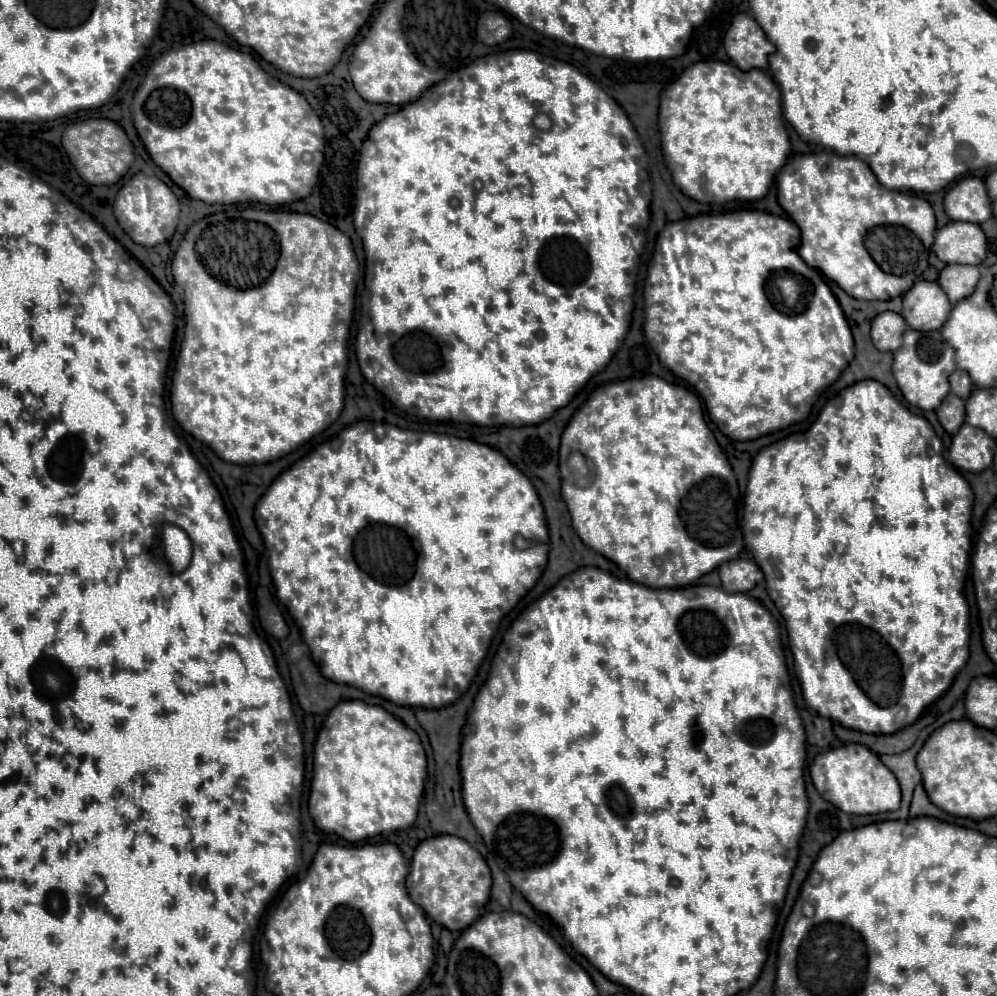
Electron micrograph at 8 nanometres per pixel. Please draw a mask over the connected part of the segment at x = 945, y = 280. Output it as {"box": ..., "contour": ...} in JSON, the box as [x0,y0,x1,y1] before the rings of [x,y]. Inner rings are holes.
{"box":[937,264,981,304],"contour":[[[949,264],[941,270],[937,282],[945,290],[945,294],[949,296],[951,304],[955,304],[957,300],[963,300],[965,296],[969,296],[969,292],[973,292],[979,276],[981,274],[979,274],[977,266]]]}

